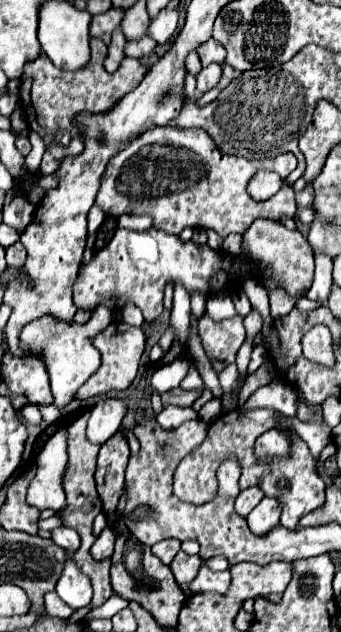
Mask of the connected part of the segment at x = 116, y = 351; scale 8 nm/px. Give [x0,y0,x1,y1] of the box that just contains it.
[77,321,145,399]

